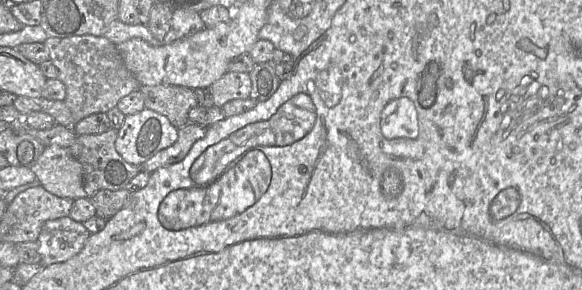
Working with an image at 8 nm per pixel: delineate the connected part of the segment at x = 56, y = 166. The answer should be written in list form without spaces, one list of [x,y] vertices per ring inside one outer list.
[[[58,145],[45,147],[31,170],[40,185],[55,196],[73,200],[86,197],[81,164],[68,148]]]

